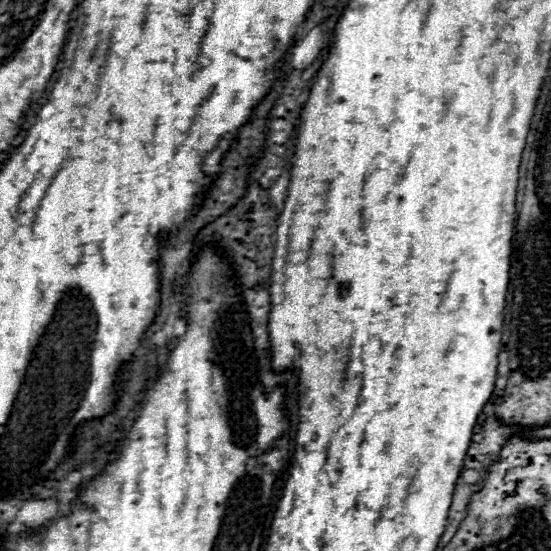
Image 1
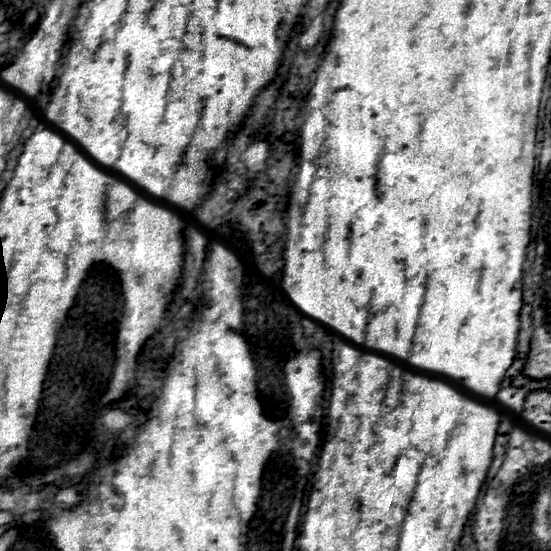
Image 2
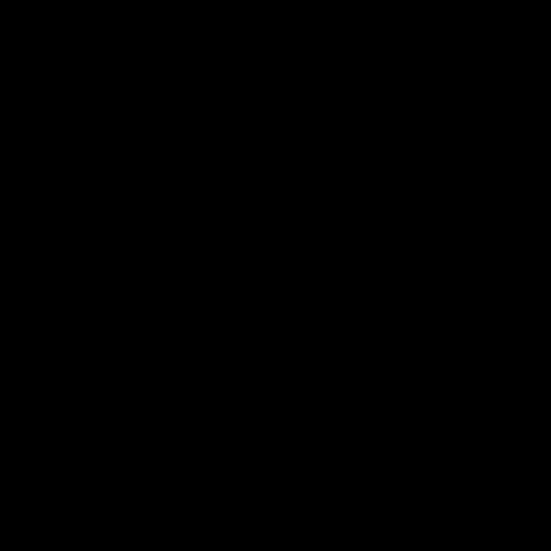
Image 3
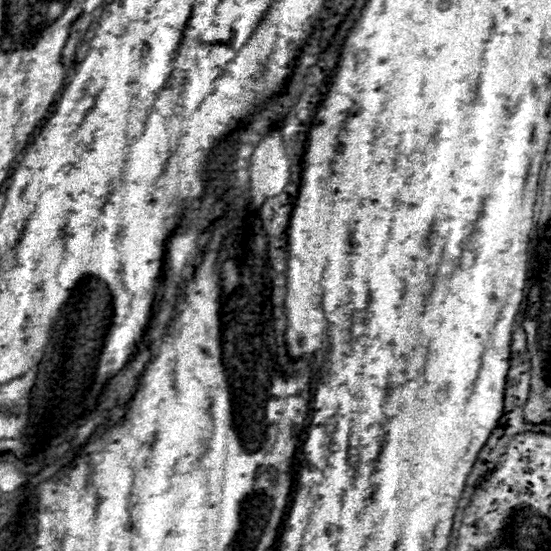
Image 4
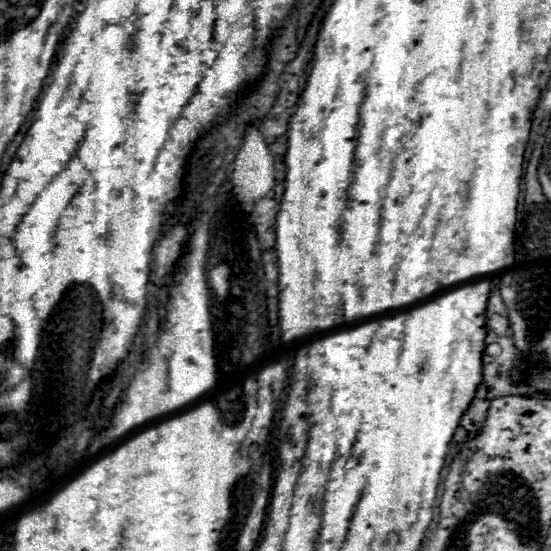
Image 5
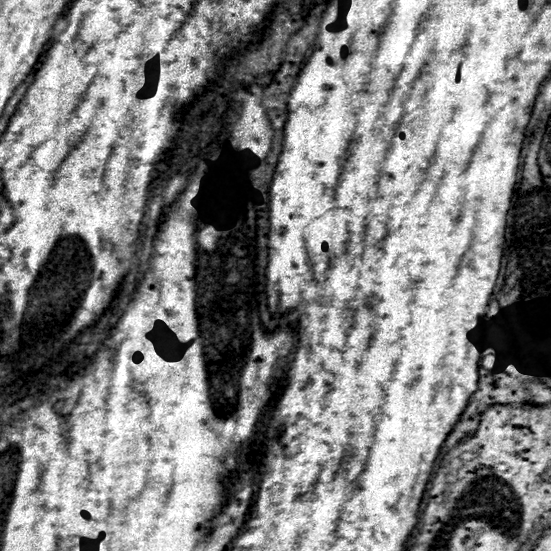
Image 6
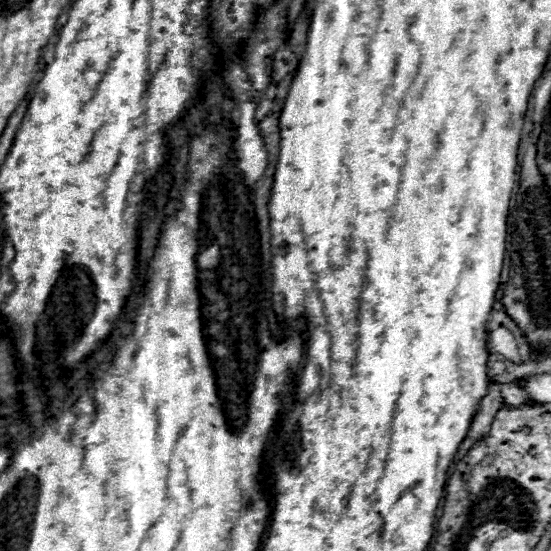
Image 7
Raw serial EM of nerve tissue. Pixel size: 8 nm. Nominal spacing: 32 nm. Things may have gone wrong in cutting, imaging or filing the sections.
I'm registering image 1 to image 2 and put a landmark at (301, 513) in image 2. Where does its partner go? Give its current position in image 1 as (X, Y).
(265, 539)

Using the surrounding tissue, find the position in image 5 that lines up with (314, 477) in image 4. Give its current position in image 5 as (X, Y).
(297, 451)

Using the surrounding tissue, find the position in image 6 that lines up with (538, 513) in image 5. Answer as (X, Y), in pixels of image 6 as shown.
(524, 522)

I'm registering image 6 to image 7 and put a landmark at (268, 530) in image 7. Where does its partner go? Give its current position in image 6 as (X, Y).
(249, 511)

